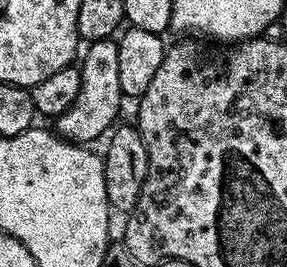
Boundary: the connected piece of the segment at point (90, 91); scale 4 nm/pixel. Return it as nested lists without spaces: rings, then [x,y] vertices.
[[[109,38],[91,41],[83,49],[78,67],[82,74],[82,90],[78,90],[78,98],[74,98],[70,110],[66,110],[66,114],[55,117],[54,131],[57,136],[61,136],[63,140],[68,140],[72,144],[88,146],[93,143],[91,140],[98,139],[100,135],[103,137],[117,123],[116,115],[120,112],[120,103],[125,103],[126,100],[122,81],[118,78],[116,40]]]

